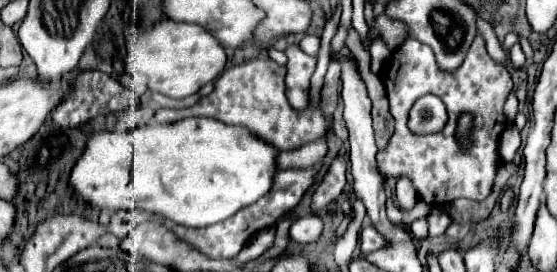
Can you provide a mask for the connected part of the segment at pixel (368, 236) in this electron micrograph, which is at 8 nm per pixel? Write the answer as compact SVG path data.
M374 226L362 228L358 242L362 254L370 254L370 252L376 252L376 250L382 250L384 246L388 246L388 238L384 238L384 234L380 234Z

